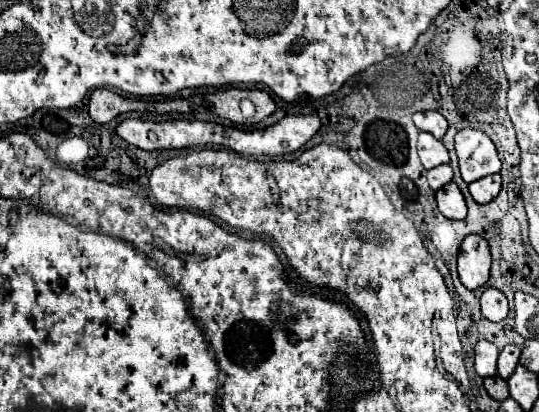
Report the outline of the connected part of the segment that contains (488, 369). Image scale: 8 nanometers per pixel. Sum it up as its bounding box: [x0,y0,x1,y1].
[475,340,499,378]

